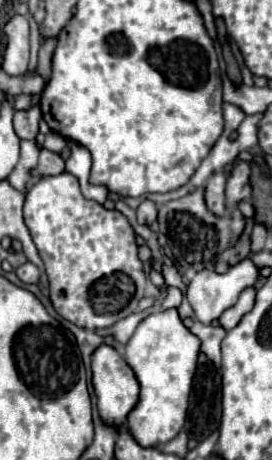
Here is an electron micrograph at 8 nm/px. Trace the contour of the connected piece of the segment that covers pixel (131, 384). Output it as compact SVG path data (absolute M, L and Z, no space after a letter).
M100 346L92 354L92 384L94 384L94 392L98 396L98 412L100 412L102 422L112 428L120 428L122 424L126 424L128 414L138 404L140 386L138 386L138 380L136 380L132 368L112 346Z

